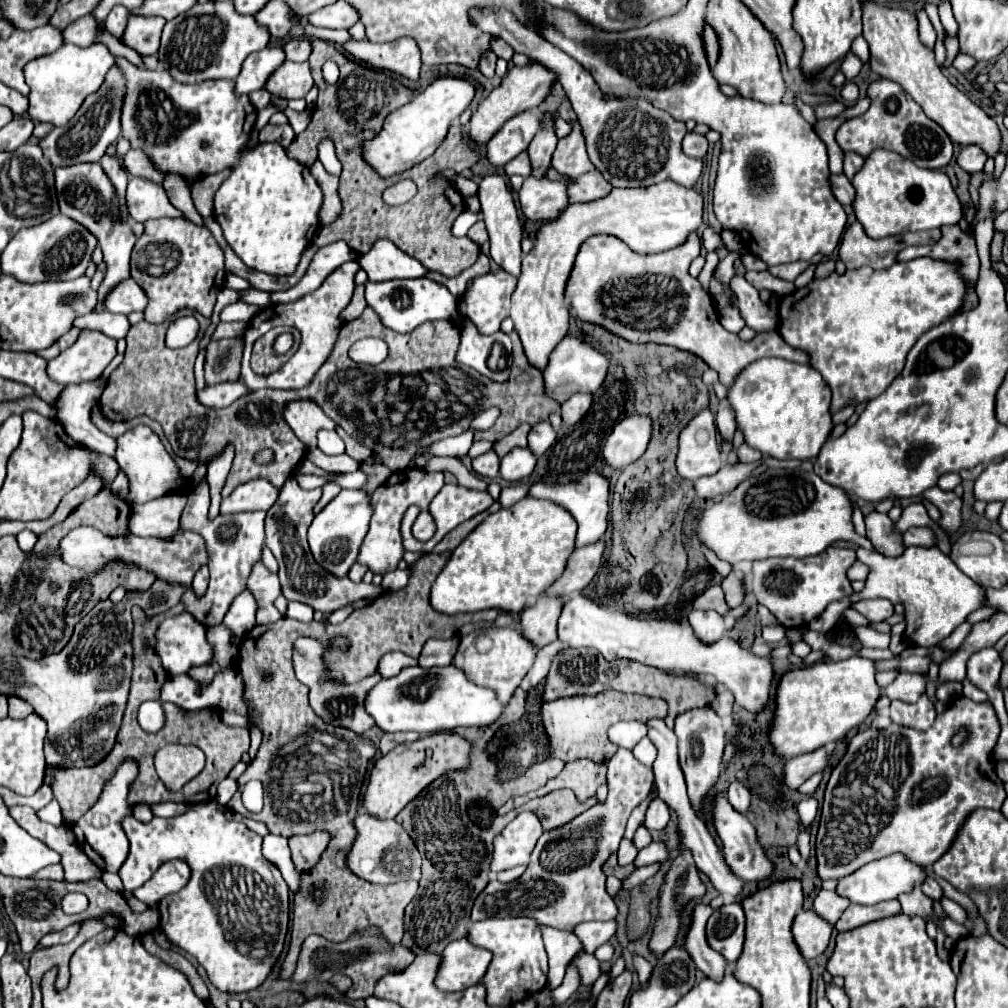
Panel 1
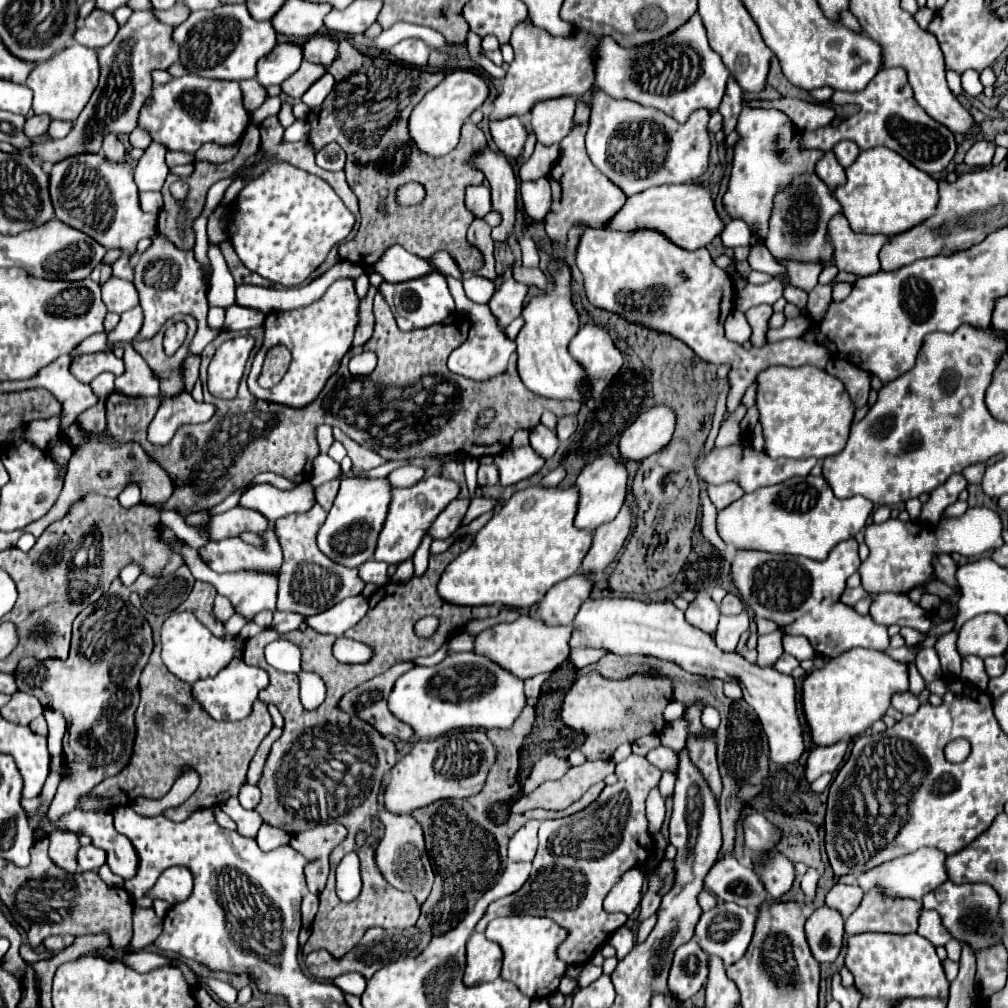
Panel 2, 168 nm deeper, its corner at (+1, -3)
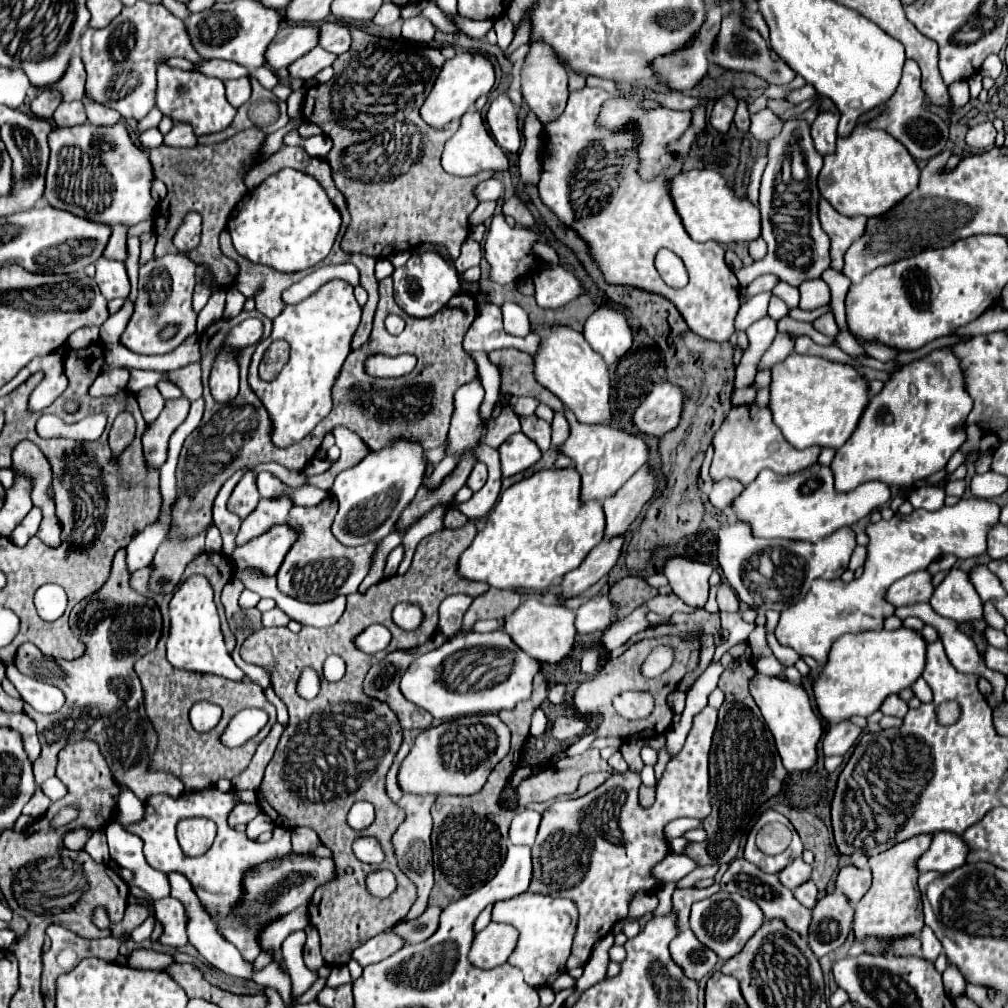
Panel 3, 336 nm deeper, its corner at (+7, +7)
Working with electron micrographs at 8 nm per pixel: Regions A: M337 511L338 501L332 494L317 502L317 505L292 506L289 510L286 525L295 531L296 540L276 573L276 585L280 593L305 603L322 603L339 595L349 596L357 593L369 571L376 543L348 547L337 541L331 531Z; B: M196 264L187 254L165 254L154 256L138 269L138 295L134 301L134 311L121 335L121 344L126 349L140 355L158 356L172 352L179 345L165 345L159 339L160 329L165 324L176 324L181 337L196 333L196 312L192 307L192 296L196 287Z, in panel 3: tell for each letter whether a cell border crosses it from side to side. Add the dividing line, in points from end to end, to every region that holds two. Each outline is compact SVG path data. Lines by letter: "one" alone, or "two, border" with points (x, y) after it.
A: one
B: one

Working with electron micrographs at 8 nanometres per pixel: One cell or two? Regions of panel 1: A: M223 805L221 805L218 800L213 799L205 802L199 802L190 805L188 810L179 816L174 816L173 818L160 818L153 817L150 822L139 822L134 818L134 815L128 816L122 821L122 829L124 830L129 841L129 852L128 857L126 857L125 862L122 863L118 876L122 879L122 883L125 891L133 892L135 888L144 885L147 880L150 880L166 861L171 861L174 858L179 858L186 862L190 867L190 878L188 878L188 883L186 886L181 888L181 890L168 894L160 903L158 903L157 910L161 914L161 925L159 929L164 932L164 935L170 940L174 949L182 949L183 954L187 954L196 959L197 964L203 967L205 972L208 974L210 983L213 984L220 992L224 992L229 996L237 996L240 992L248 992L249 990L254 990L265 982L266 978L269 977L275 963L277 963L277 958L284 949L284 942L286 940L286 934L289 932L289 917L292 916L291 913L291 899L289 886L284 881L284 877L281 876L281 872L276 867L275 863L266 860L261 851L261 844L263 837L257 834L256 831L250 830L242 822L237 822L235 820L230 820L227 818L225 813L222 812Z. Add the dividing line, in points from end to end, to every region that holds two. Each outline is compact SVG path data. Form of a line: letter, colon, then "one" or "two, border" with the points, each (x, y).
A: one

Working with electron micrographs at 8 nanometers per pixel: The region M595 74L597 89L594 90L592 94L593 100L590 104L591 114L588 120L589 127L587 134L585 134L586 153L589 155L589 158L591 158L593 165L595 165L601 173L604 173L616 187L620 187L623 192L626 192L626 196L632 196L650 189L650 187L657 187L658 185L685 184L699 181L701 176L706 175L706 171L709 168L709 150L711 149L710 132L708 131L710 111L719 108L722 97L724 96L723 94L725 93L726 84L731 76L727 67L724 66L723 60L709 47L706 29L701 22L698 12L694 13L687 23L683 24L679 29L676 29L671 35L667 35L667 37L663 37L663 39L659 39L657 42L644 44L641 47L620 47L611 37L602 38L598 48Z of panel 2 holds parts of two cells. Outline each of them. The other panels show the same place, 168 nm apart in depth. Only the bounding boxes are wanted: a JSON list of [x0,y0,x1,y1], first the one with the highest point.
[[595,12,731,123],[586,90,710,196]]

